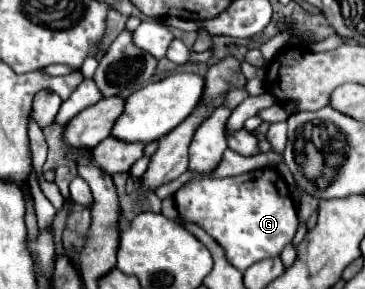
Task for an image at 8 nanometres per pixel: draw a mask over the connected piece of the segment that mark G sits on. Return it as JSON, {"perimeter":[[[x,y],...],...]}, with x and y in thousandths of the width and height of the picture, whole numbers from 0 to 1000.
{"perimeter":[[[614,370],[595,374],[570,415],[548,429],[521,498],[521,561],[515,588],[537,609],[515,623],[482,671],[482,720],[499,754],[526,761],[564,789],[575,817],[619,865],[625,907],[668,941],[690,913],[756,893],[773,865],[800,837],[816,796],[816,734],[805,720],[795,651],[773,623],[773,609],[729,574],[658,609],[592,616],[581,595],[608,554],[619,505],[614,446],[636,381]]]}

